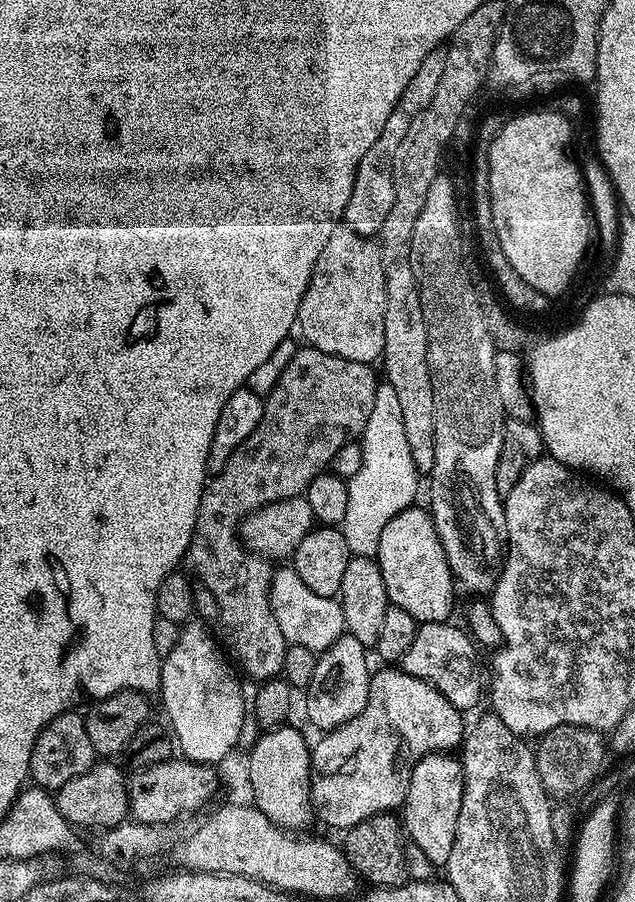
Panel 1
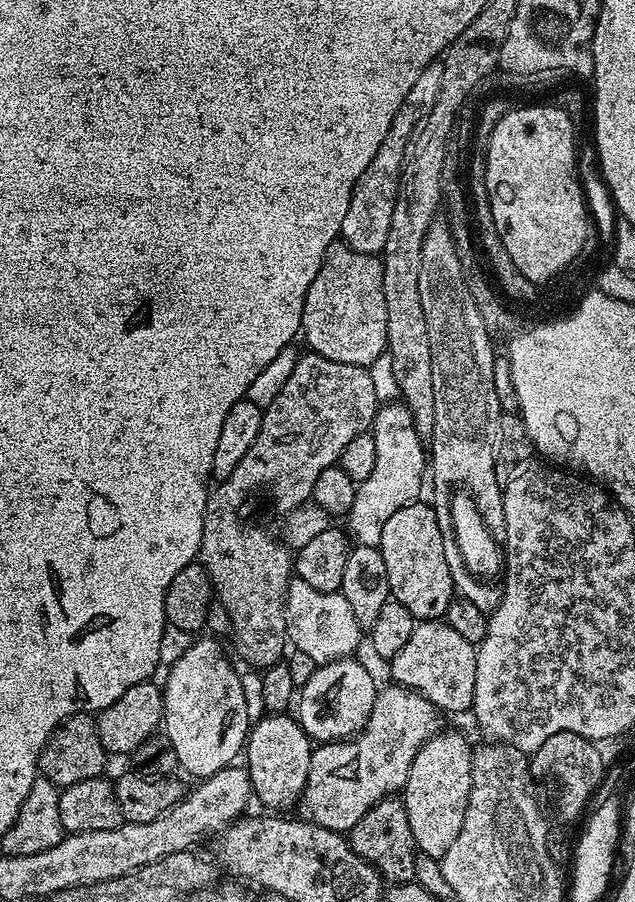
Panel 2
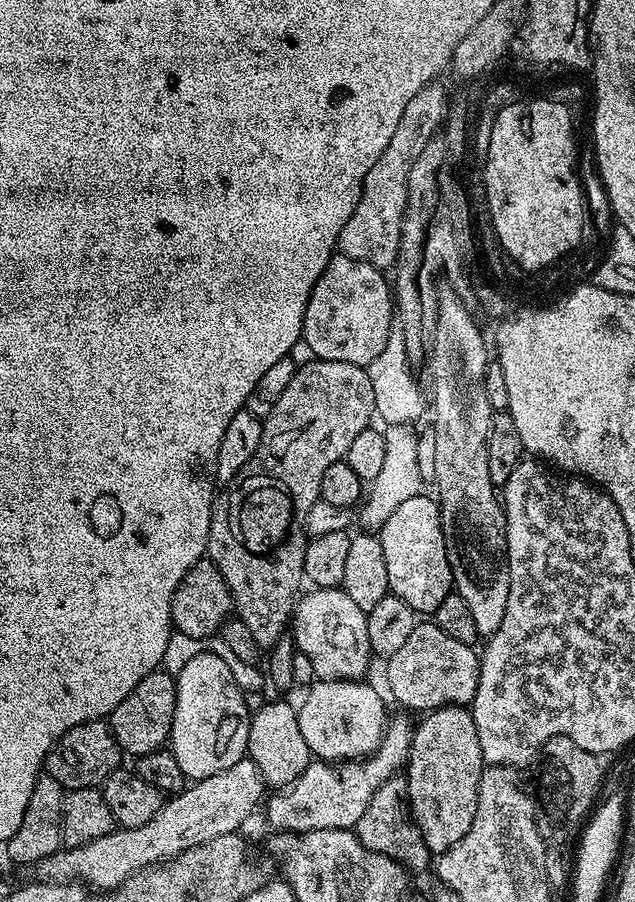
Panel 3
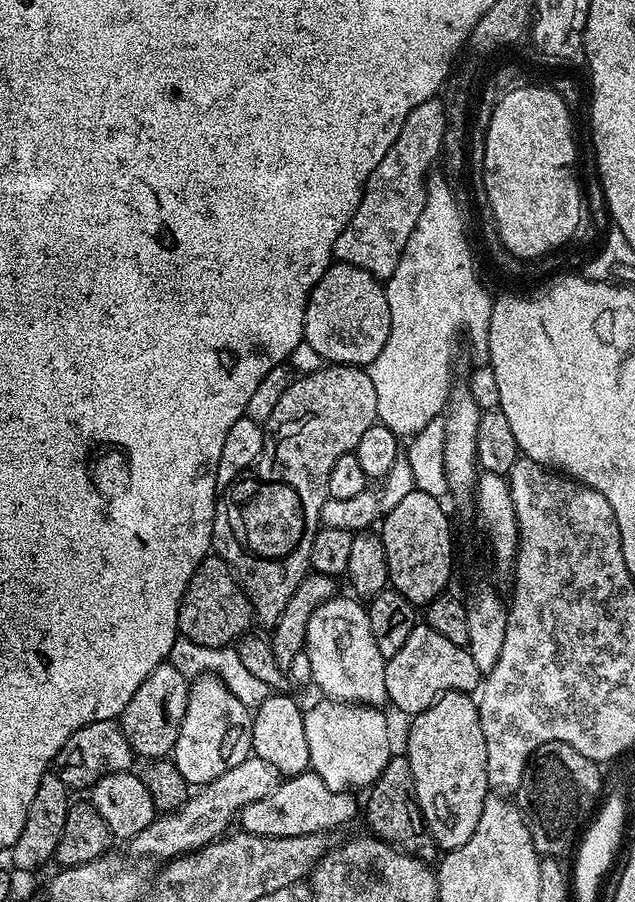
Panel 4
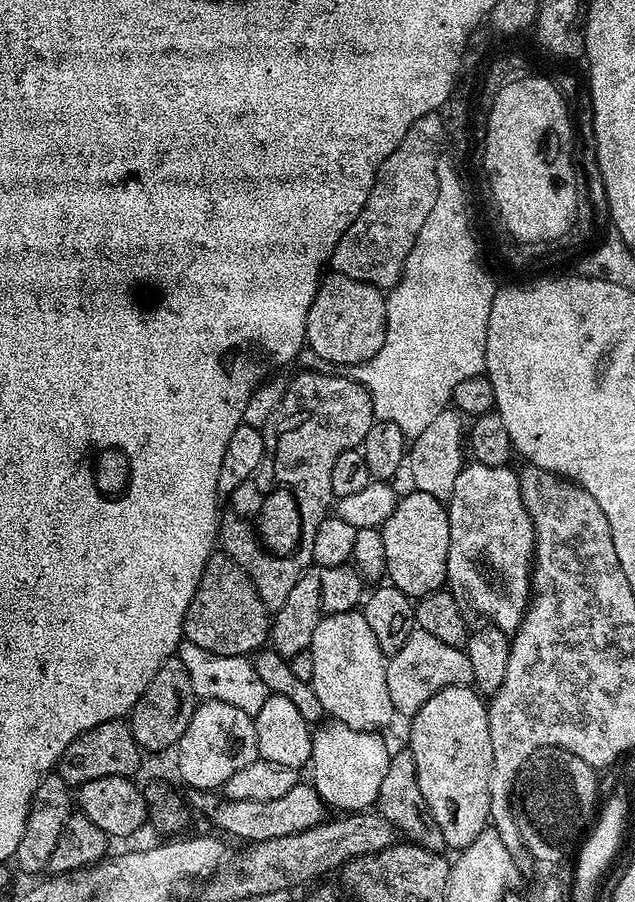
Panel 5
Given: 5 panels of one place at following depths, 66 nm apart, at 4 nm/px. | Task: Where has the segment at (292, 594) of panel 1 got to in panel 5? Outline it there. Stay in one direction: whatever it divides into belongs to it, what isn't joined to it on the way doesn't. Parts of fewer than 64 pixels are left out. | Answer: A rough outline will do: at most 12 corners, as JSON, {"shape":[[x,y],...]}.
{"shape":[[363,611],[324,616],[310,683],[335,723],[394,719]]}

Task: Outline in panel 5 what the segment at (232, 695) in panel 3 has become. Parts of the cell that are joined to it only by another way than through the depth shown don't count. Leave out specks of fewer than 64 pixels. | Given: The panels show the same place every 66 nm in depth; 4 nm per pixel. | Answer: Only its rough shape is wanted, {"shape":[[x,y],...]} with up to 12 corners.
{"shape":[[197,703],[174,755],[192,790],[223,789],[260,755],[256,721]]}

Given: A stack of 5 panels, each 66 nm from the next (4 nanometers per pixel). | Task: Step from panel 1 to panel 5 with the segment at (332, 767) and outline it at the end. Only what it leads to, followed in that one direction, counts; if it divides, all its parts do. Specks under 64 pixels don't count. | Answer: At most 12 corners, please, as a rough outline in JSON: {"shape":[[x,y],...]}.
{"shape":[[311,783],[270,802],[196,794],[225,832],[253,844],[286,838],[325,819]]}

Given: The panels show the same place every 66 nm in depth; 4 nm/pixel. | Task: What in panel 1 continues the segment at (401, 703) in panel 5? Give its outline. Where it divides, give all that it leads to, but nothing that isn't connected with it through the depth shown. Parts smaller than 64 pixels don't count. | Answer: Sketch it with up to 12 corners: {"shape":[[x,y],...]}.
{"shape":[[455,623],[419,625],[406,674],[461,714],[482,700],[477,645]]}

